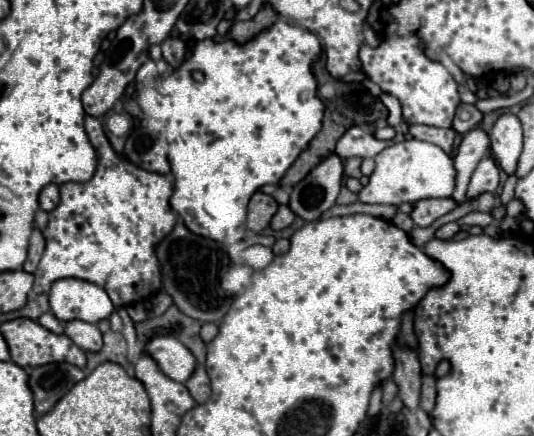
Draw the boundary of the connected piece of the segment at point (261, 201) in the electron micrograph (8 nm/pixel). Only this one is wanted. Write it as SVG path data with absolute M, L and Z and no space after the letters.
M256 191L248 205L248 229L252 233L260 233L268 227L270 219L278 211L278 203L272 195L266 195L262 191Z

